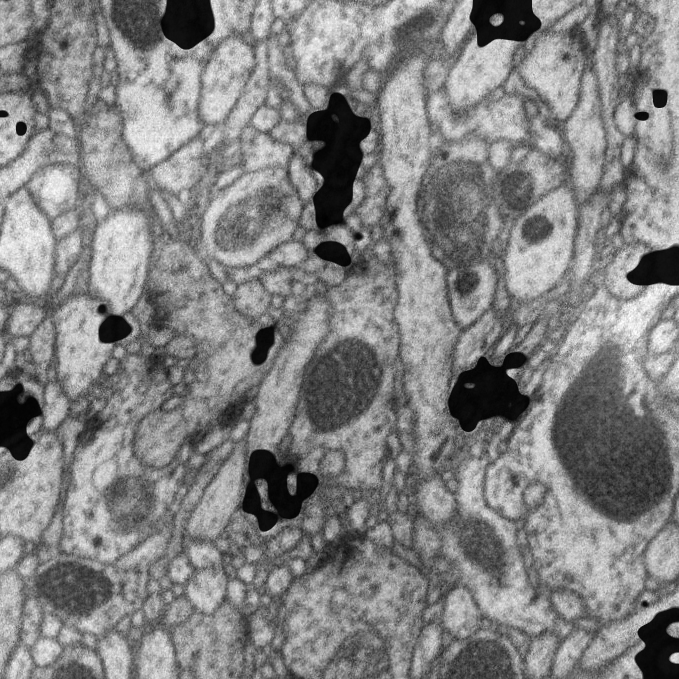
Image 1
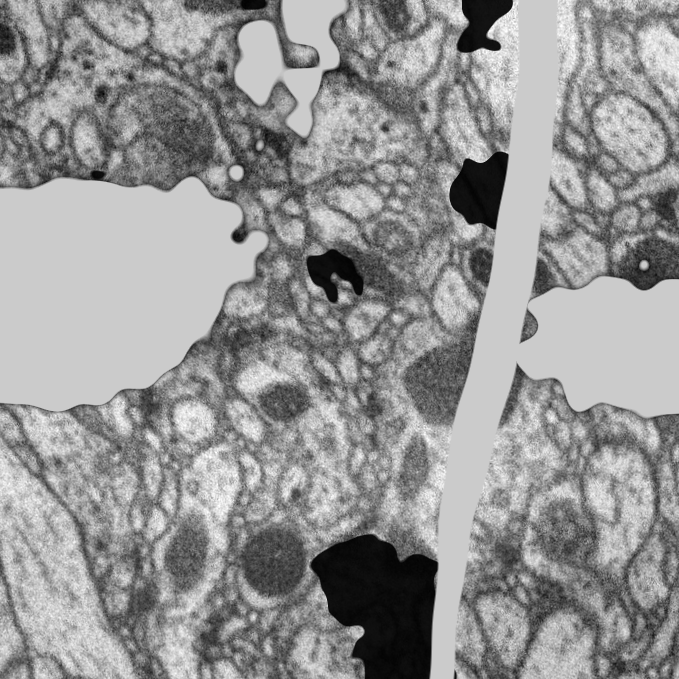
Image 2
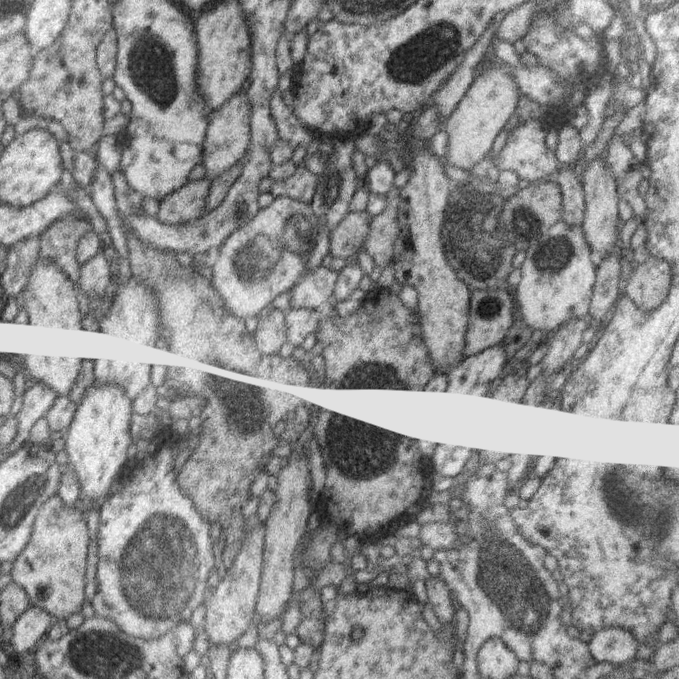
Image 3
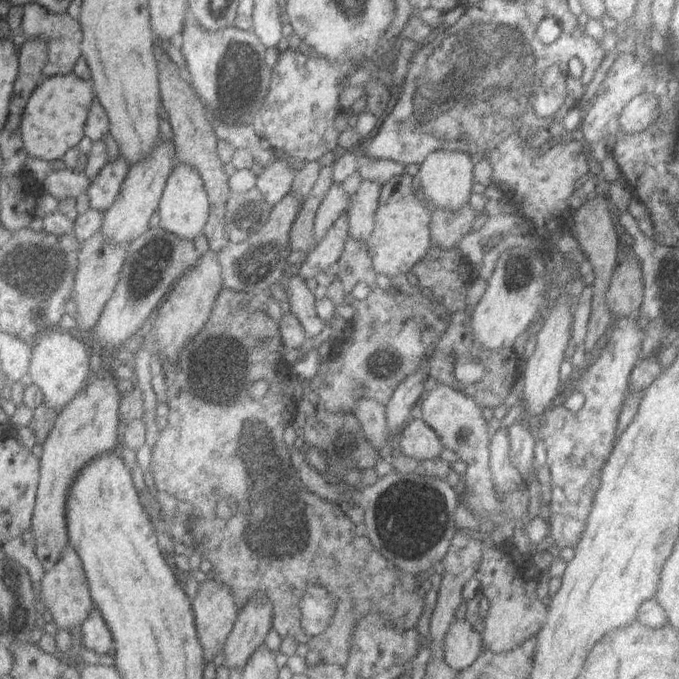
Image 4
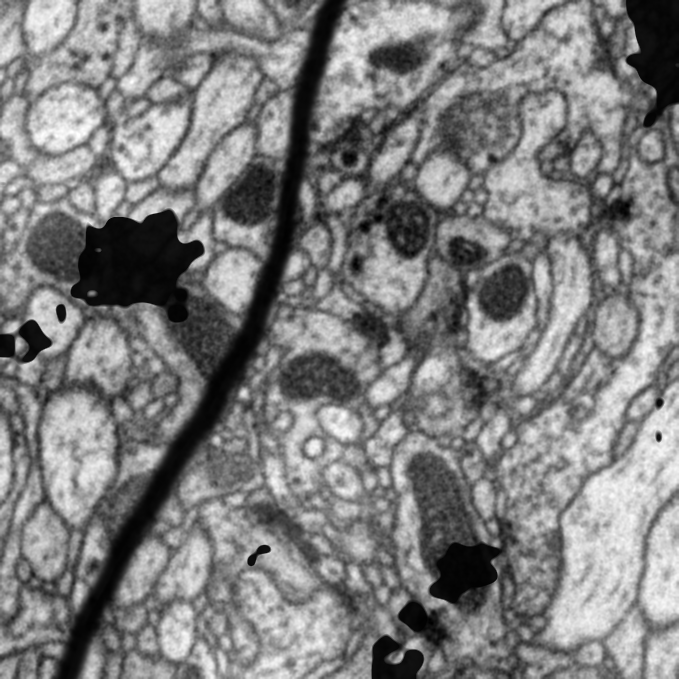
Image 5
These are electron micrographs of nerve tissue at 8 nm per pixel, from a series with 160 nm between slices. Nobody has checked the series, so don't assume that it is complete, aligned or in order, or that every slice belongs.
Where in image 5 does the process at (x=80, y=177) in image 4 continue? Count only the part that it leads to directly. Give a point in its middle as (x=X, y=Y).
(x=12, y=114)

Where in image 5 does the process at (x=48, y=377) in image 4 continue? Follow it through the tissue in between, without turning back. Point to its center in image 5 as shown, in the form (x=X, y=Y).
(x=51, y=321)

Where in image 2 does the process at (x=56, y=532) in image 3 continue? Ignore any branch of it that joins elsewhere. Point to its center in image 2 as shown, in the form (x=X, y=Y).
(x=645, y=579)

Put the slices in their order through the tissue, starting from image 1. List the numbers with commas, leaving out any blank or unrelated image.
1, 3, 5, 2, 4

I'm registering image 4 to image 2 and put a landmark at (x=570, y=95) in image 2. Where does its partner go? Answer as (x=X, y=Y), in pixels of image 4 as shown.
(x=95, y=81)

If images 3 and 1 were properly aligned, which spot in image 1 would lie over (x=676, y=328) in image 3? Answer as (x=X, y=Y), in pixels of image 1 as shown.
(x=651, y=322)

